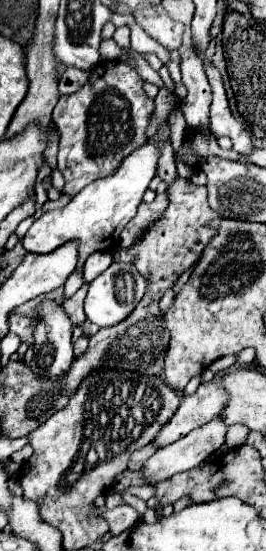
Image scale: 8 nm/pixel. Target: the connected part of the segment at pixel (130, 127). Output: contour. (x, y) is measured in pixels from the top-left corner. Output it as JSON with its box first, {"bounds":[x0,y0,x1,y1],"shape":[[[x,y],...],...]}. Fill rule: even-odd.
{"bounds":[52,61,154,197],"shape":[[[100,61],[80,91],[58,99],[52,121],[60,133],[58,169],[66,179],[62,195],[74,197],[88,183],[112,175],[124,157],[148,143],[146,127],[154,113],[154,99],[146,97],[142,85],[144,79],[130,65]]]}

